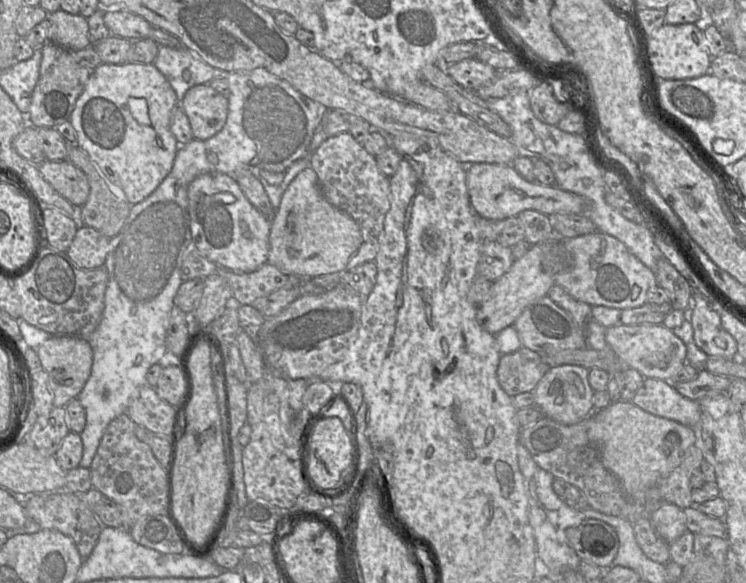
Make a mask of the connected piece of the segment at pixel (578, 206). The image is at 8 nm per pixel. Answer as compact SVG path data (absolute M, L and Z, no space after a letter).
M461 163L465 168L466 184L475 214L489 219L502 220L517 216L525 210L535 210L545 215L556 213L587 215L588 201L582 196L562 190L557 186L543 186L522 178L513 166L490 163Z

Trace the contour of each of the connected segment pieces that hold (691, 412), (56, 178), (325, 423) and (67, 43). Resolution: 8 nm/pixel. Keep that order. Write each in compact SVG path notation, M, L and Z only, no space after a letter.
M645 378L632 403L660 417L694 428L701 420L698 401L682 396L665 380Z
M67 159L46 160L38 168L44 179L73 206L86 203L90 194L88 177L73 163Z
M323 413L313 420L308 438L308 471L317 486L328 489L337 487L342 483L343 473L348 469L353 459L351 446L351 434L350 432L348 434L338 417L326 417L326 413Z
M61 9L49 13L48 42L71 51L89 47L89 25L81 14L70 14Z

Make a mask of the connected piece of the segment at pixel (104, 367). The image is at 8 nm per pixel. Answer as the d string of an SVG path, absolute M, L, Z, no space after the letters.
M159 46L153 63L176 92L179 106L191 87L209 84L215 78L226 78L230 89L227 97L228 115L223 128L213 137L206 140L193 139L187 144L179 145L171 172L146 199L131 205L130 214L120 233L110 239L104 264L108 273L104 310L99 325L87 337L93 350L93 362L90 376L77 397L86 412L86 425L80 433L83 454L79 467L82 468L90 467L109 423L125 413L140 388L147 385L148 369L153 364L164 362L168 357L166 334L169 314L183 282L181 276L183 261L187 251L193 248L188 210L190 183L202 174L217 172L235 176L237 171L248 170L261 182L272 206L277 210L288 185L297 174L310 166L311 141L325 112L329 111L263 67L250 71L225 71L210 66L183 46L178 48Z

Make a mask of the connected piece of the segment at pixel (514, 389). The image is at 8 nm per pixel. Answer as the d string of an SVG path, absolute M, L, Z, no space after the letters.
M527 347L502 354L497 368L497 378L502 389L513 397L534 390L550 366L543 356Z

